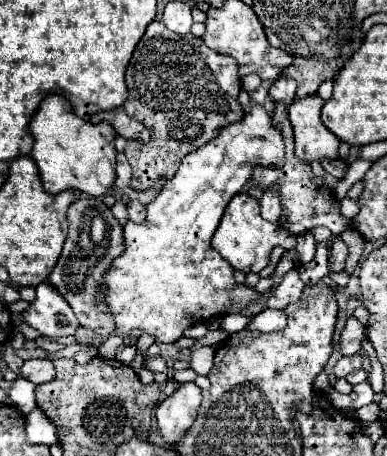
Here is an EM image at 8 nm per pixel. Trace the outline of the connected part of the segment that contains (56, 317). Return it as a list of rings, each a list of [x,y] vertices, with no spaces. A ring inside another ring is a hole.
[[[40,283],[36,287],[36,301],[30,303],[28,311],[22,313],[26,323],[40,331],[44,337],[72,337],[80,323],[68,303],[48,287],[48,283]]]

